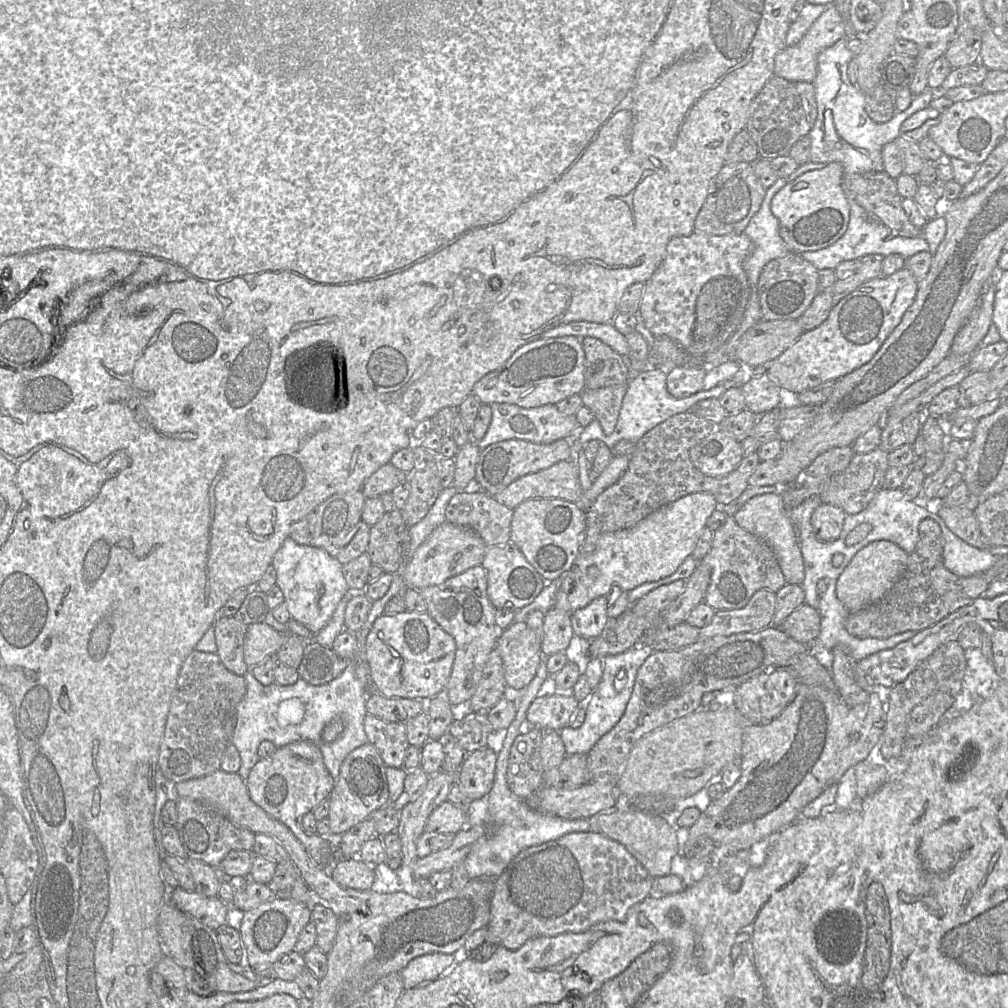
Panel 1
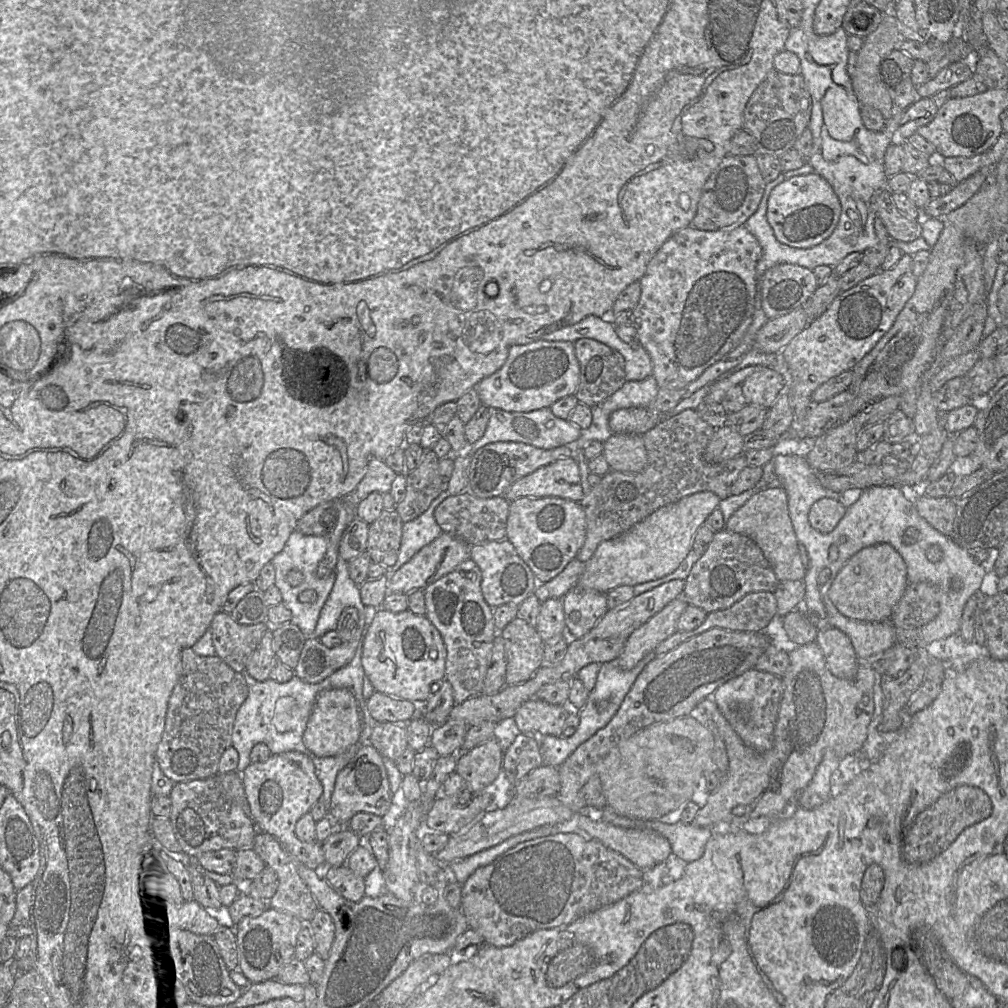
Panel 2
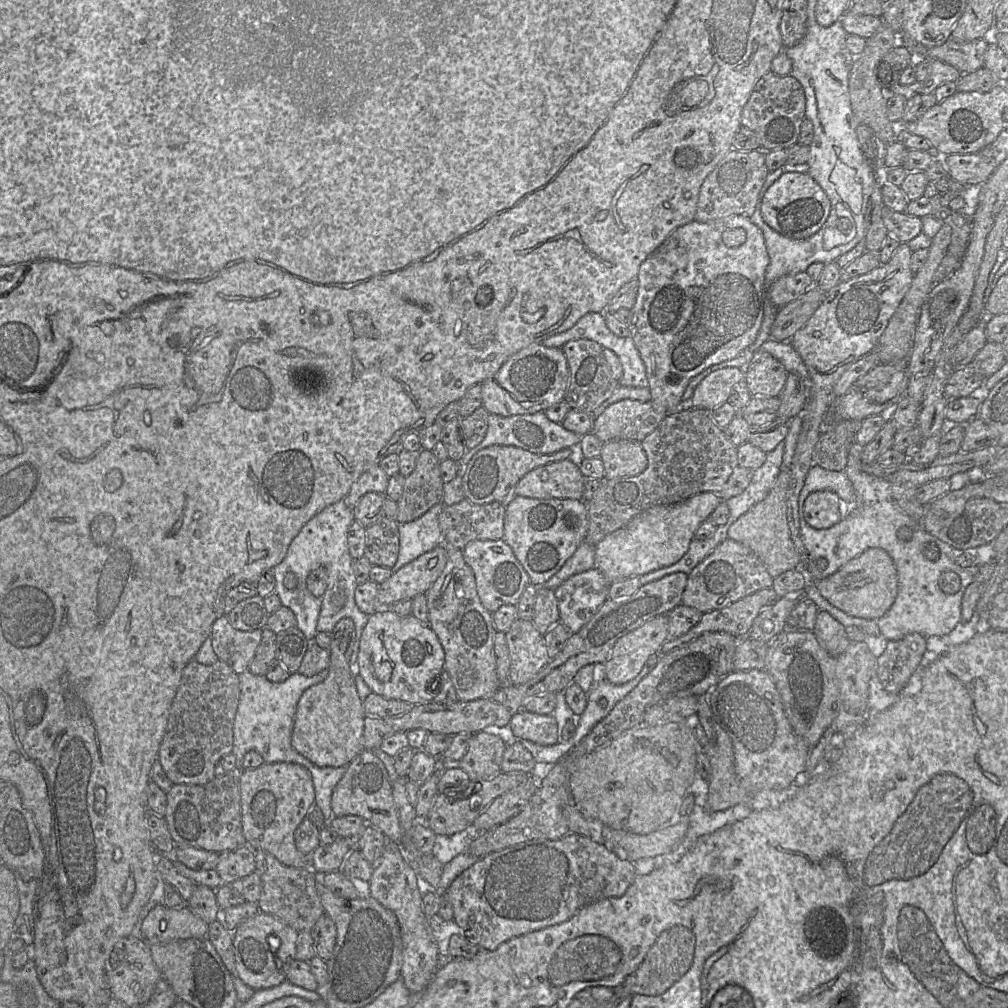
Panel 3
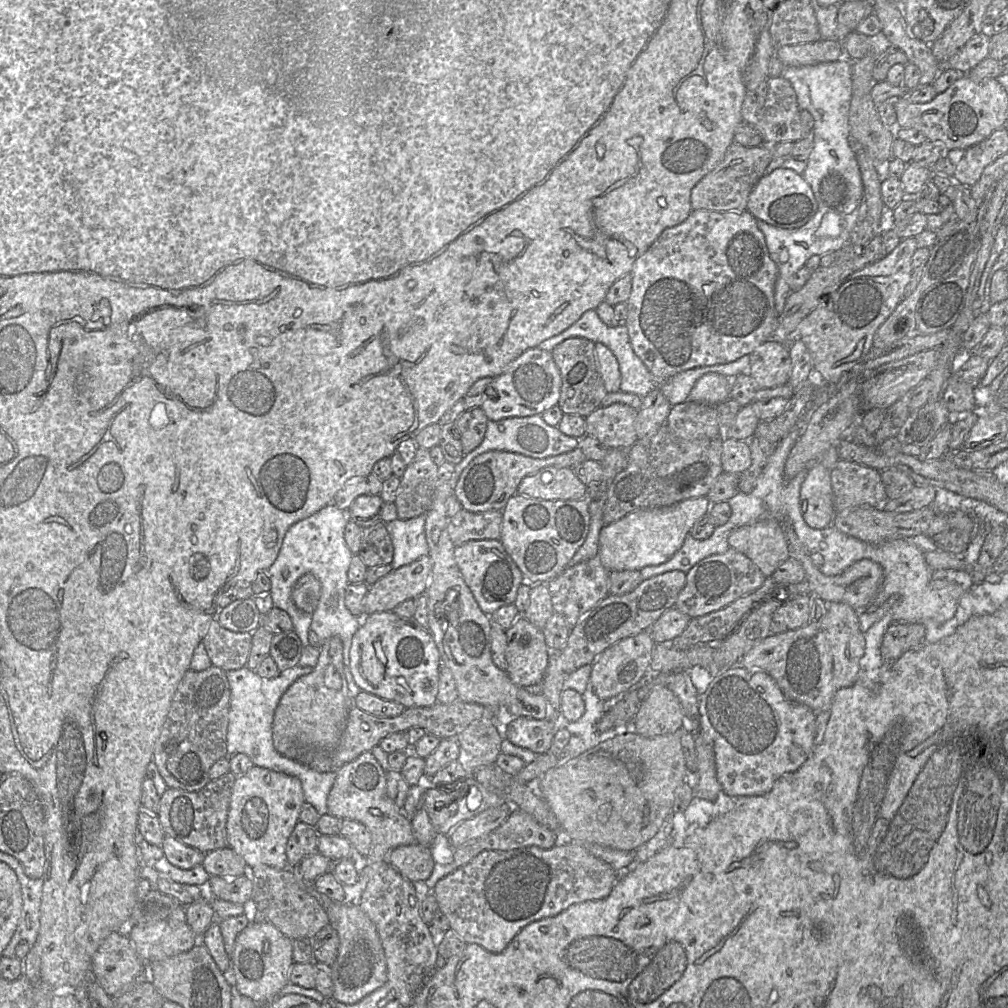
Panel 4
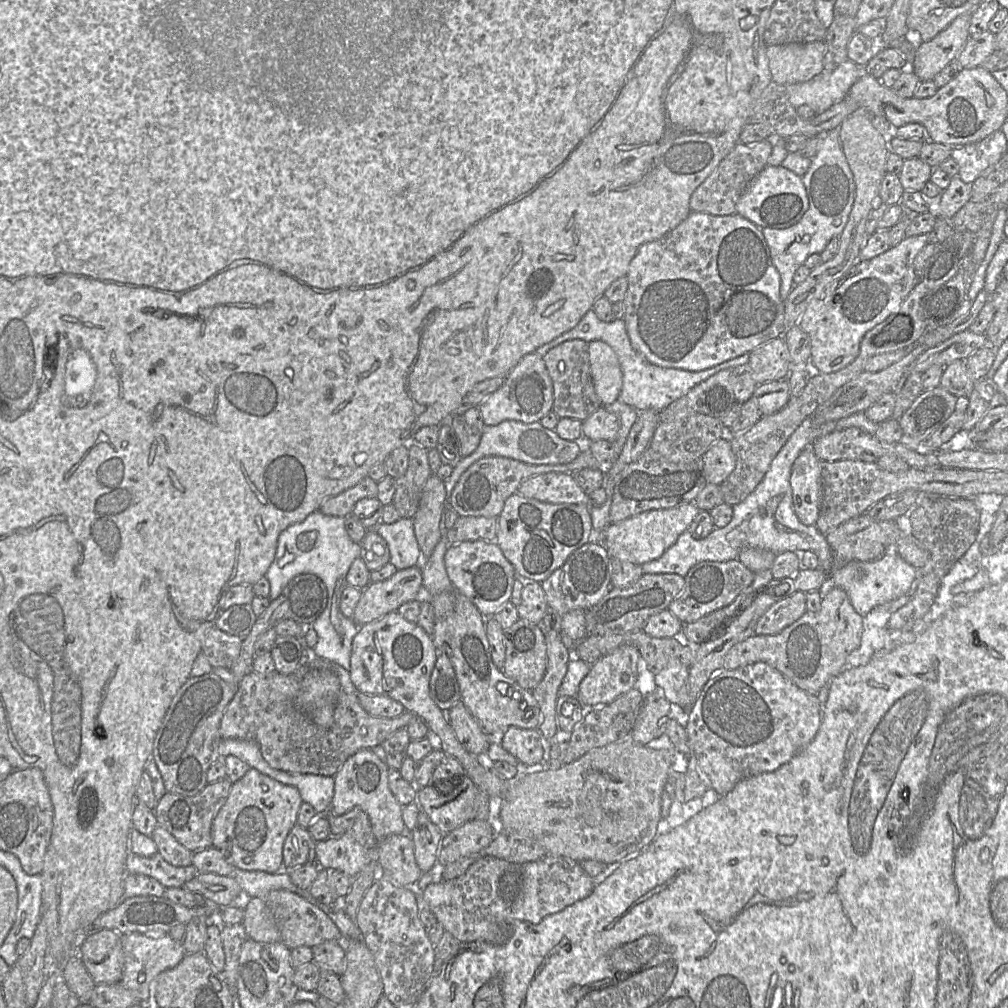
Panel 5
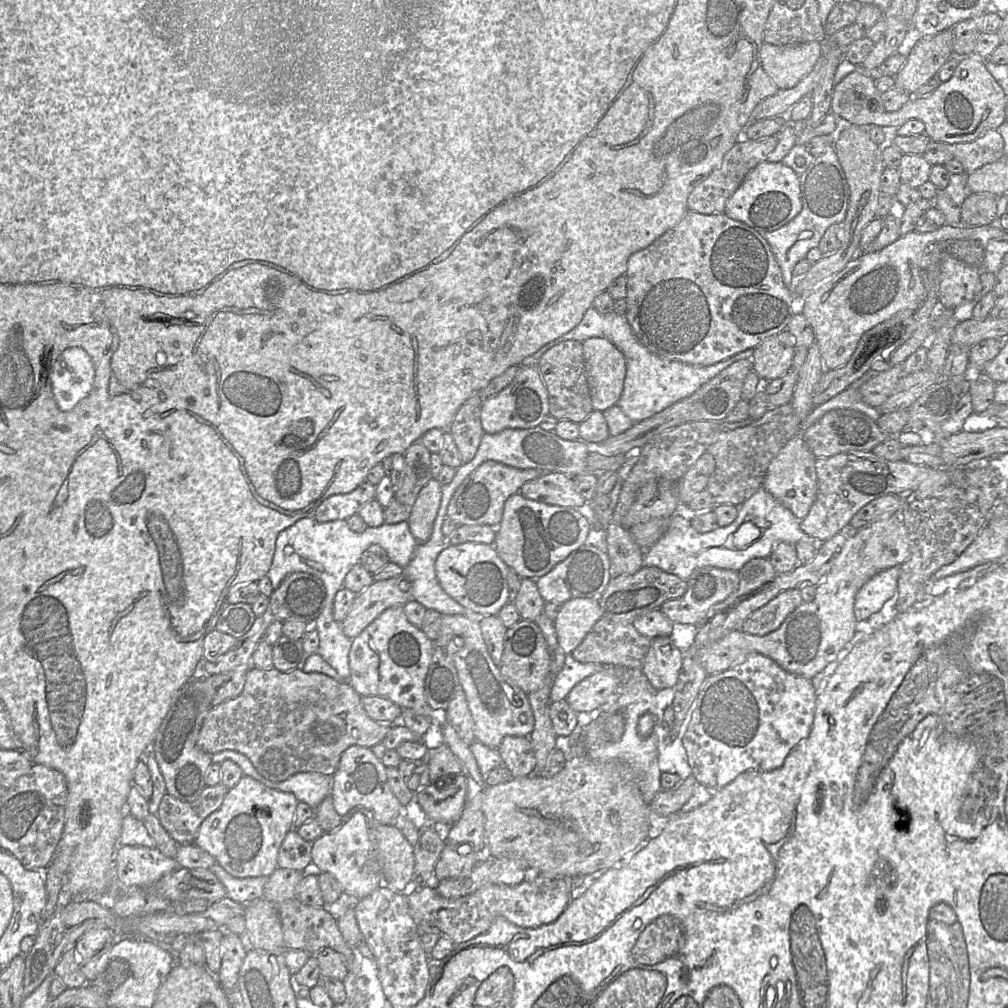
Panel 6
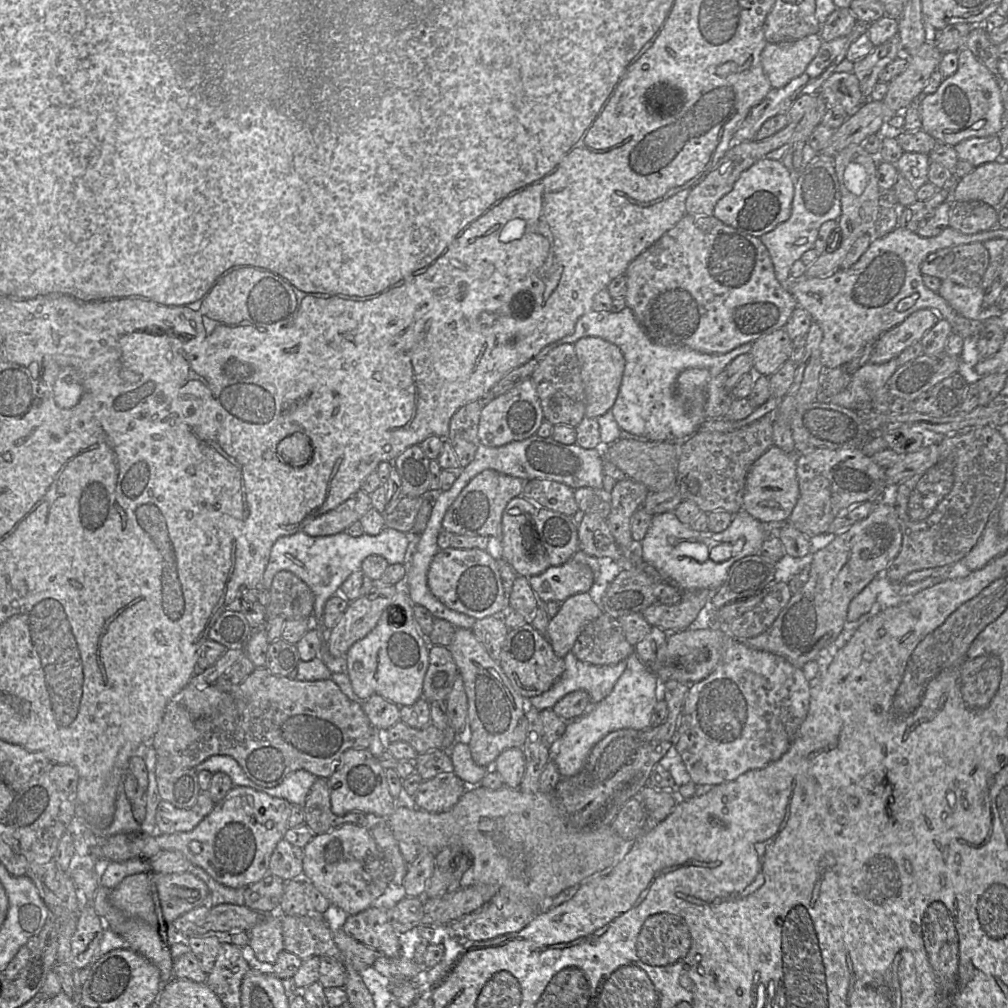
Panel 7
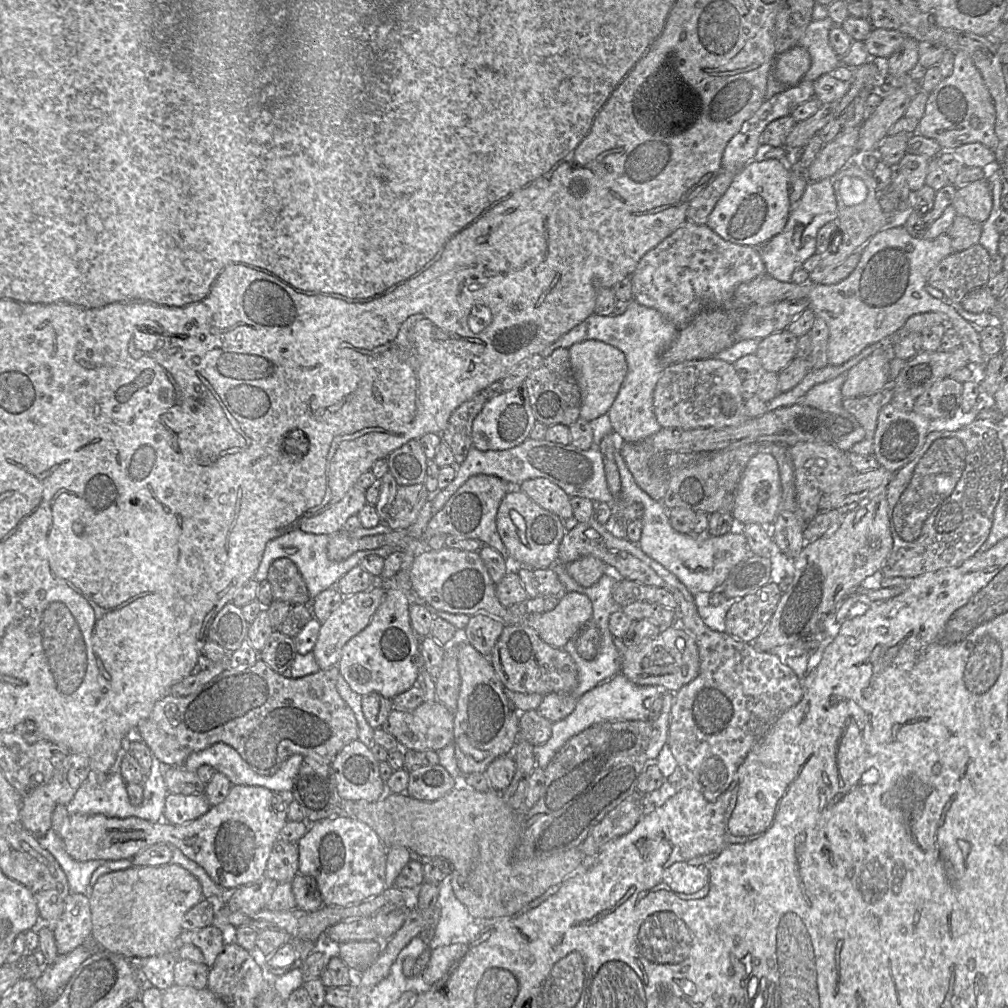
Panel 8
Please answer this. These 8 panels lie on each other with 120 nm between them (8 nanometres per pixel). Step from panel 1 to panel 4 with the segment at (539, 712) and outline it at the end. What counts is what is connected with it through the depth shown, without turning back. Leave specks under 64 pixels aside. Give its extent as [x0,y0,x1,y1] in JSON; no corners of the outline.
[505,717,554,755]

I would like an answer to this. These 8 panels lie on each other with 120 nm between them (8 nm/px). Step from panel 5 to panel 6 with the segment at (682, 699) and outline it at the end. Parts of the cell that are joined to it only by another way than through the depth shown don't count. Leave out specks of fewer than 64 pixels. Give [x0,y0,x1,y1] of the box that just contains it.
[640,636,683,689]

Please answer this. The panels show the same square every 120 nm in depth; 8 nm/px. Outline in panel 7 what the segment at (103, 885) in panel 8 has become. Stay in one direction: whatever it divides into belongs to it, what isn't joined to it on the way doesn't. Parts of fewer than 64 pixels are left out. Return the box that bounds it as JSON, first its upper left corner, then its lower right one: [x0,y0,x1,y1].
[109,871,208,927]

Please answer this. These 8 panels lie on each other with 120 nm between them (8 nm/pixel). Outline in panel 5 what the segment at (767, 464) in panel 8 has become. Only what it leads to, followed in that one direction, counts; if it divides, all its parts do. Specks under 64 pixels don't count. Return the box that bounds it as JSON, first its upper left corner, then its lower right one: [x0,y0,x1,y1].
[790,447,822,526]

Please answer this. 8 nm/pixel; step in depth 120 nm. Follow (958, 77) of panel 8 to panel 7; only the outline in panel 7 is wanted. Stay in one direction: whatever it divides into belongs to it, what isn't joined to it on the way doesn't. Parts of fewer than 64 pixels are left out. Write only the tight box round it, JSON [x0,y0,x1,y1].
[919,48,1005,146]

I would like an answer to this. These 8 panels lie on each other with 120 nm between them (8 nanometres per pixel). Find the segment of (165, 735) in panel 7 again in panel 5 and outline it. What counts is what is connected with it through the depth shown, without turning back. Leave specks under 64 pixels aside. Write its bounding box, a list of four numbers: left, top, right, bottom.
[221,671,416,777]

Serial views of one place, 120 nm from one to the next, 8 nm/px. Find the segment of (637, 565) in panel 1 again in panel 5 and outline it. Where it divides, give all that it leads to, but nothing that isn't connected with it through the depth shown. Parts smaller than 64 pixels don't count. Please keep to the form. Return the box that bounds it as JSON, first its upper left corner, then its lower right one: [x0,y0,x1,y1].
[602,502,699,565]

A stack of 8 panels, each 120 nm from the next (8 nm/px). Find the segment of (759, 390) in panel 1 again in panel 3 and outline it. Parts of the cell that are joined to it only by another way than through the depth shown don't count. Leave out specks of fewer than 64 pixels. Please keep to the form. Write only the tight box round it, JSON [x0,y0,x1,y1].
[744,349,787,397]

